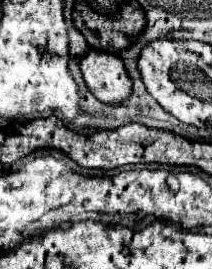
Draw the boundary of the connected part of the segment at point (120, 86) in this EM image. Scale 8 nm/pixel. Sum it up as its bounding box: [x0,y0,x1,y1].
[80,49,132,103]

